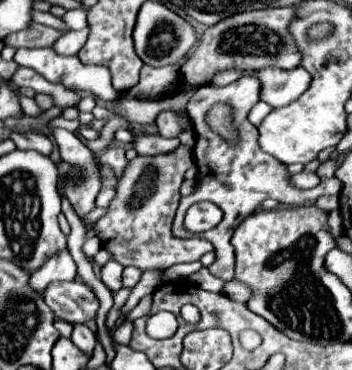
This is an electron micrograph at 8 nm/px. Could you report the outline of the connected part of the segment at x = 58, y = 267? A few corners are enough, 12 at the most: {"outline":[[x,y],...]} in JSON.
{"outline":[[68,249],[34,271],[30,285],[44,293],[52,281],[72,281],[76,263]]}

